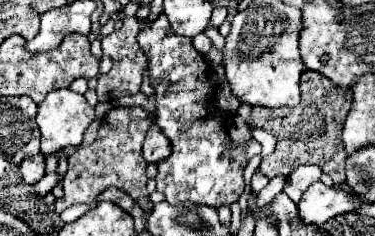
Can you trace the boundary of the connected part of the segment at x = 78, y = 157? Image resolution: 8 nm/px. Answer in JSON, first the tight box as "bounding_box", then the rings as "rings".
{"bounding_box":[55,108,153,212],"rings":[[[111,108],[99,126],[97,140],[69,156],[69,170],[61,182],[63,198],[55,200],[55,212],[63,212],[71,204],[91,204],[109,186],[125,190],[143,210],[153,210],[153,202],[147,192],[147,162],[141,154],[145,134],[151,124],[153,118],[143,108]]]}

